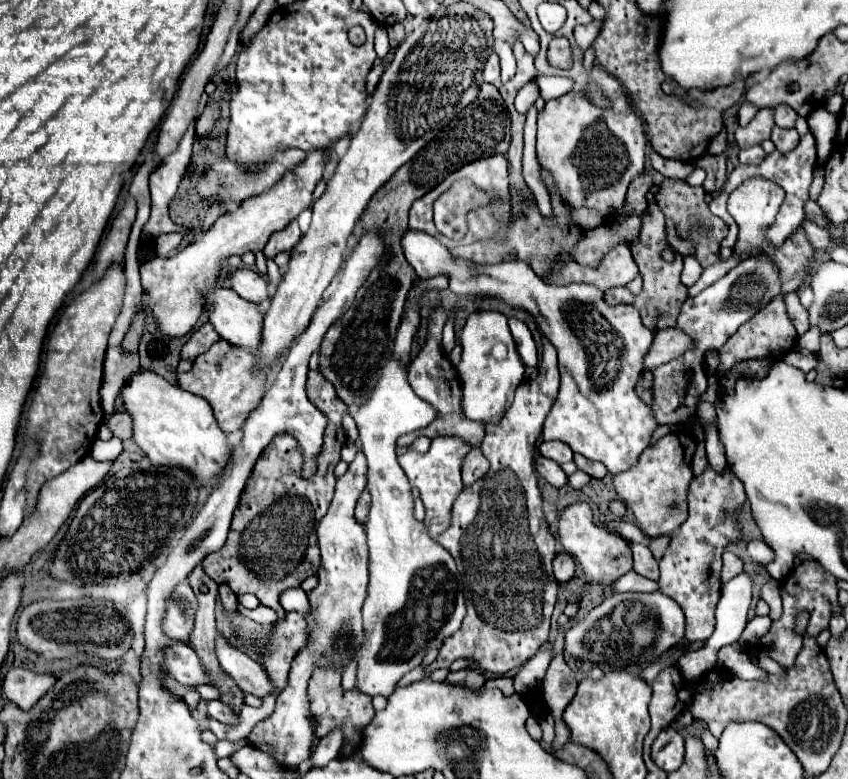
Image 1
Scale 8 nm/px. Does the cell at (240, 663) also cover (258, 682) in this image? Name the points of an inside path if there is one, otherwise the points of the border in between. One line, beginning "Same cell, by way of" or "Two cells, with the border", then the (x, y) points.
Same cell, by way of (250, 672)

